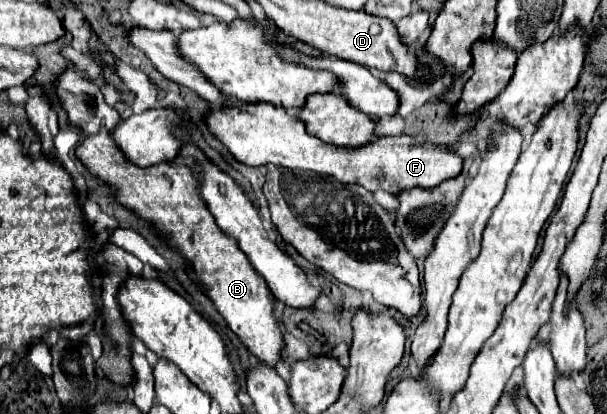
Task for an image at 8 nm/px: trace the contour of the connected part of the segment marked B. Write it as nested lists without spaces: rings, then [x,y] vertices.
[[[73,68],[65,70],[59,76],[57,94],[69,114],[71,124],[75,124],[85,136],[75,150],[79,160],[97,178],[117,188],[117,200],[125,208],[147,218],[161,230],[163,236],[171,240],[171,244],[195,270],[197,282],[203,284],[203,292],[213,300],[219,314],[227,320],[229,328],[241,338],[241,342],[257,360],[263,360],[265,364],[275,368],[275,364],[281,360],[285,338],[281,332],[281,324],[273,314],[273,294],[265,280],[255,272],[253,264],[237,246],[237,242],[217,226],[213,214],[199,194],[199,182],[193,176],[191,168],[171,166],[171,162],[139,168],[129,162],[111,138],[111,132],[121,122],[119,112],[103,100],[99,84],[85,78],[81,72]]]

